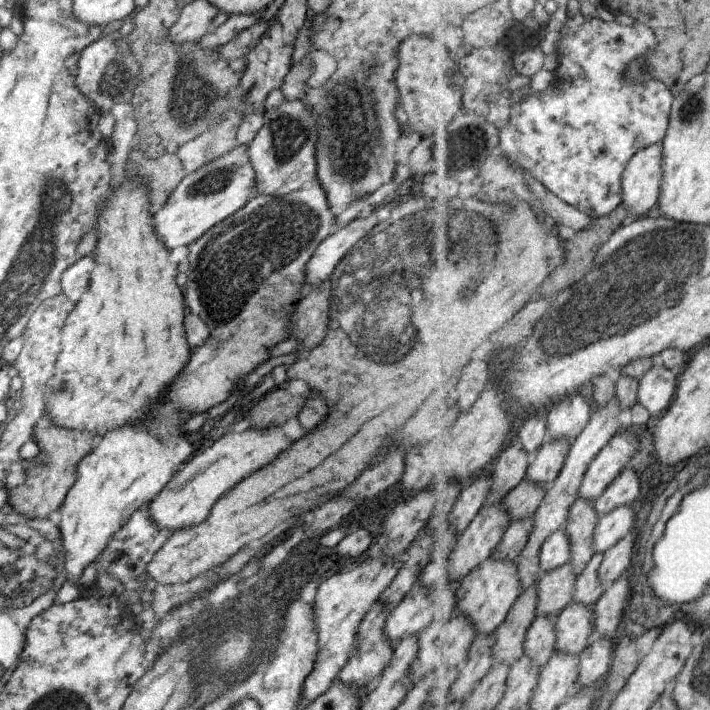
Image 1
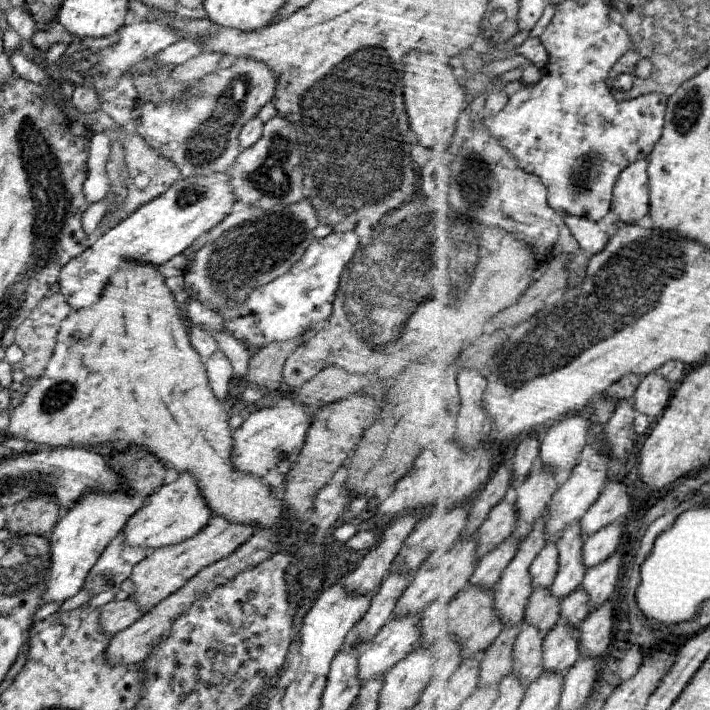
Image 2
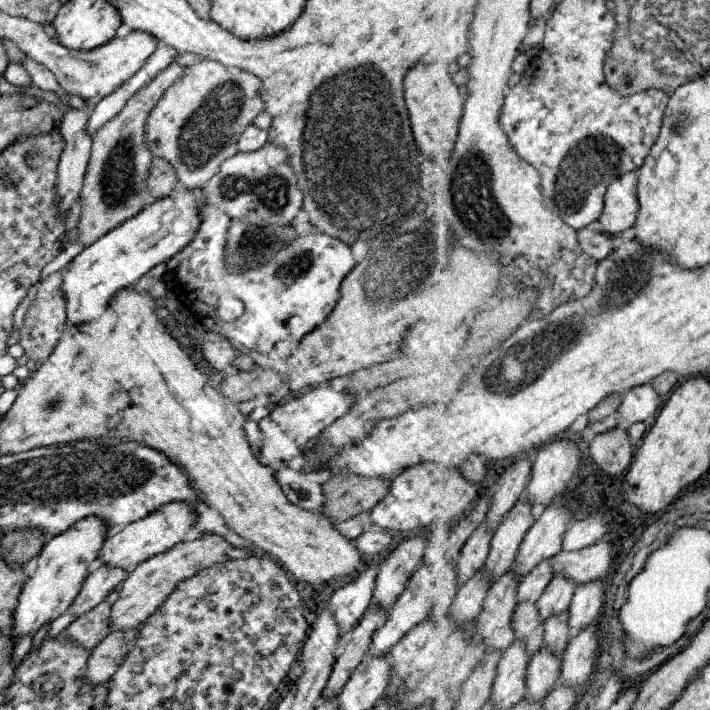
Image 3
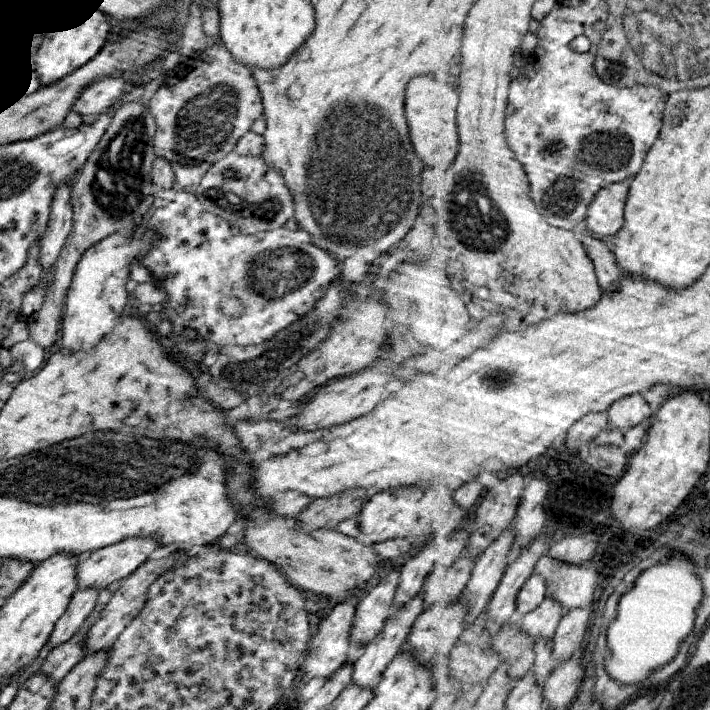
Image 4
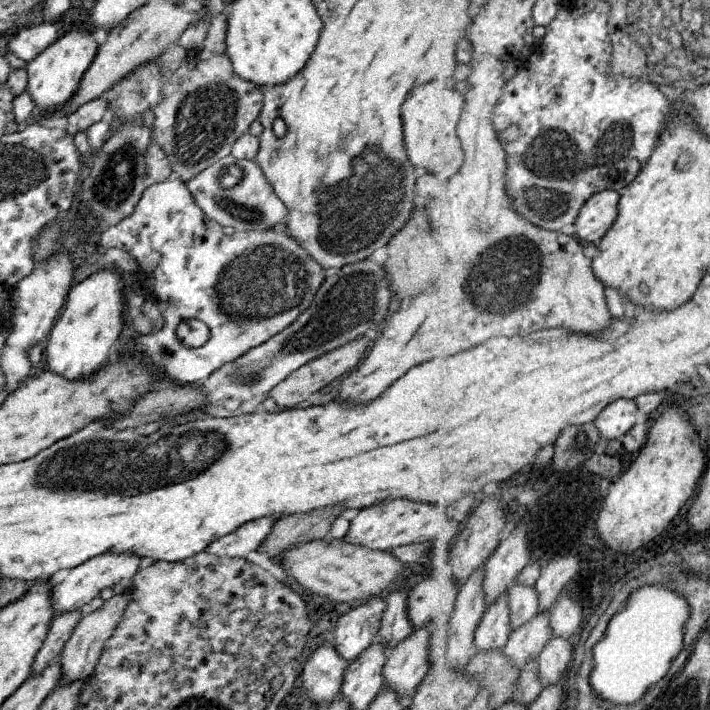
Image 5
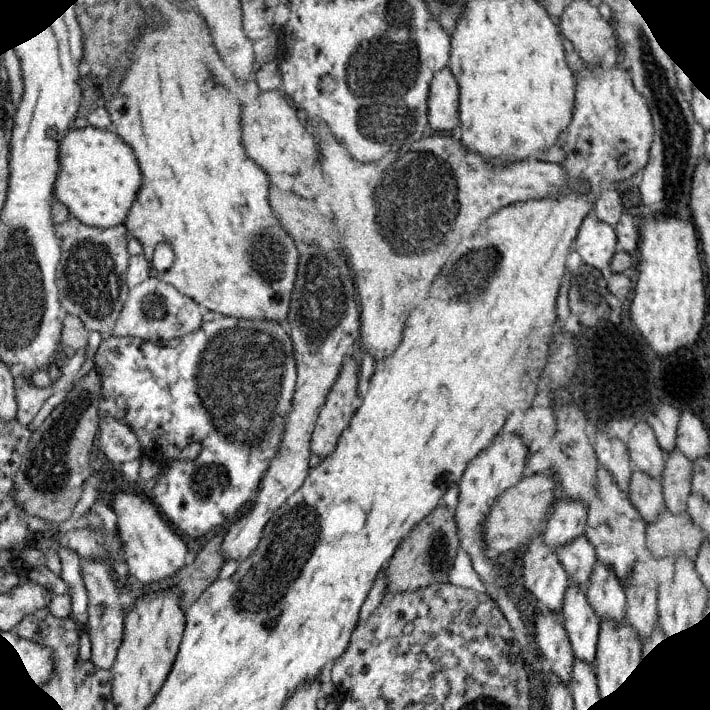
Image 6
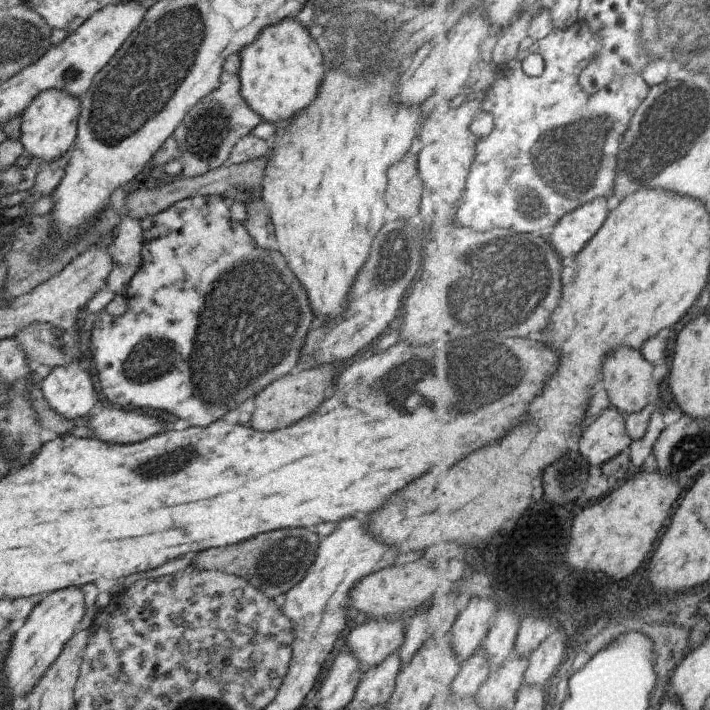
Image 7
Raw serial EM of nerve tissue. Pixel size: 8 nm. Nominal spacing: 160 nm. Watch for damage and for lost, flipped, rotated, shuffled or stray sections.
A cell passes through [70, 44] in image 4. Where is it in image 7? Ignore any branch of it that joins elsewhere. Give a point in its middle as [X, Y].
[49, 125]

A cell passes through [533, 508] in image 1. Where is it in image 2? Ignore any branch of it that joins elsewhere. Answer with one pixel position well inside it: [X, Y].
[500, 525]

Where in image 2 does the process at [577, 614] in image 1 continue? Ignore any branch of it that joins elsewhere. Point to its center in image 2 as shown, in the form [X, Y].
[562, 650]

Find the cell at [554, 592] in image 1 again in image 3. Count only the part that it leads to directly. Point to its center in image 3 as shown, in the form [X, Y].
[529, 625]

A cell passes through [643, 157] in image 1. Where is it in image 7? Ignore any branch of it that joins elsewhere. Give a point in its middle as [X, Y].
[577, 229]

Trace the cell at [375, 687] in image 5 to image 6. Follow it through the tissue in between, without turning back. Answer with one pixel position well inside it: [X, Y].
[581, 624]

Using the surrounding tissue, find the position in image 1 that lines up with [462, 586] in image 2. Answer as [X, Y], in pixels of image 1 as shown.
[462, 586]

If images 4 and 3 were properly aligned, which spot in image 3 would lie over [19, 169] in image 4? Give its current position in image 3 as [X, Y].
[19, 169]

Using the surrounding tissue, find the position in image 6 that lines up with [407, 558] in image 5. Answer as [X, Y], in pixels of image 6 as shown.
[527, 474]

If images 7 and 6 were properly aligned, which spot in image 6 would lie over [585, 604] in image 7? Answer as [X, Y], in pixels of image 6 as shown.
[692, 393]

